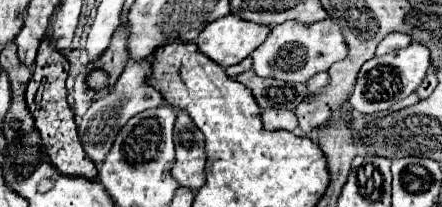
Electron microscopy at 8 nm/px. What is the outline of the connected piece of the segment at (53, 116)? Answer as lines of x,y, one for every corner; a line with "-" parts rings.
44,38
34,62
34,74
26,88
28,108
36,120
36,130
42,136
42,142
46,146
46,152
50,154
54,168
58,168
62,174
68,176
88,176
90,180
94,180
98,176
98,170
80,144
74,124
74,112
66,102
66,78
68,78
68,60
52,46
48,38

